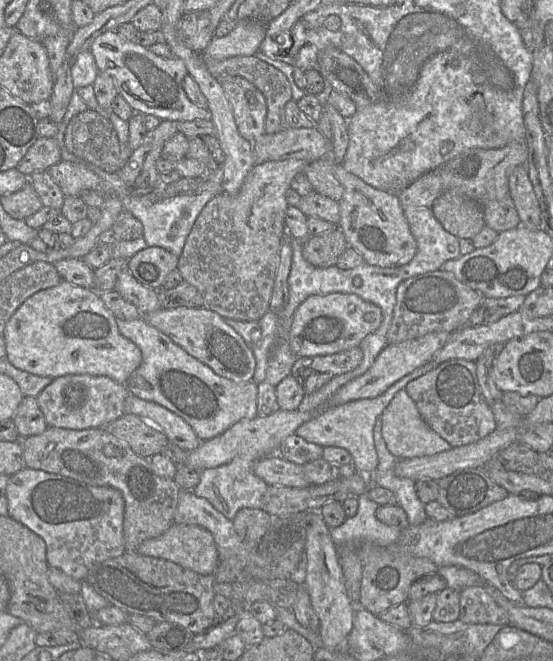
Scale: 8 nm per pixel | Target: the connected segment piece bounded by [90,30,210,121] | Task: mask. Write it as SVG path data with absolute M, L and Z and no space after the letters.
M116 30L107 31L99 35L90 45L90 51L95 59L99 72L109 75L120 94L131 106L134 112L151 114L161 121L193 121L196 119L210 119L208 108L201 108L190 101L183 87L183 78L188 74L184 62L177 58L160 57L146 47L126 40Z

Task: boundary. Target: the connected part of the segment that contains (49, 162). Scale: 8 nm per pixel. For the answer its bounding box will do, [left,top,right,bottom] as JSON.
[16,137,61,178]

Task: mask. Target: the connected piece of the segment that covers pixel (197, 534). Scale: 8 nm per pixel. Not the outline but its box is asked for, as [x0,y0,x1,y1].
[137,523,219,575]

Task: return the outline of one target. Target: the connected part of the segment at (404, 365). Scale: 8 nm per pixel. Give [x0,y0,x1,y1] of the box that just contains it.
[325,331,450,406]

